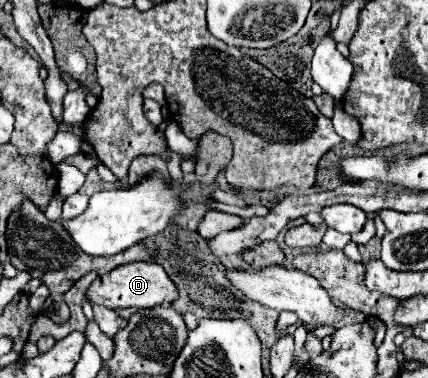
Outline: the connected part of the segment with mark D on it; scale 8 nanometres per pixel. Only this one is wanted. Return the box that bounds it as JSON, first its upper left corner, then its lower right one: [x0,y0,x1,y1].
[87,262,179,308]

